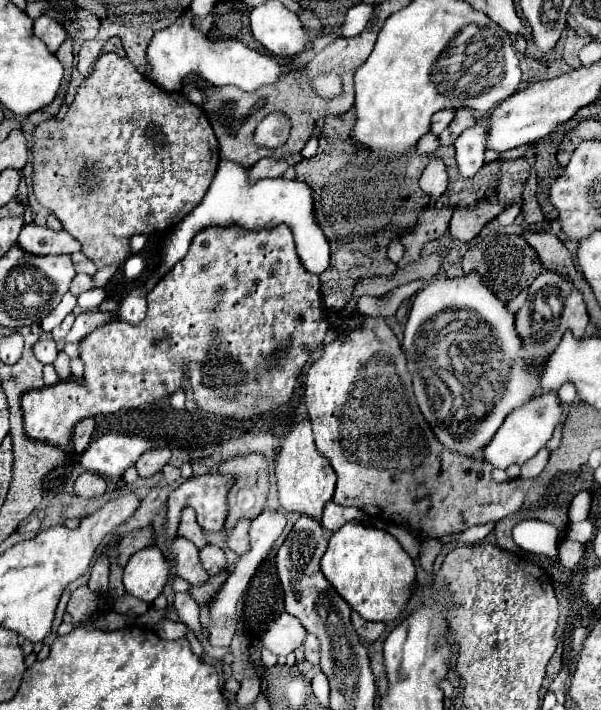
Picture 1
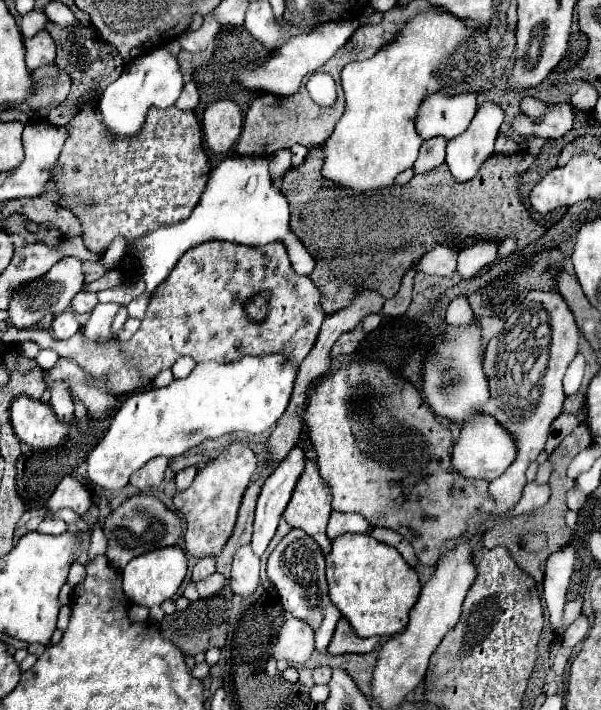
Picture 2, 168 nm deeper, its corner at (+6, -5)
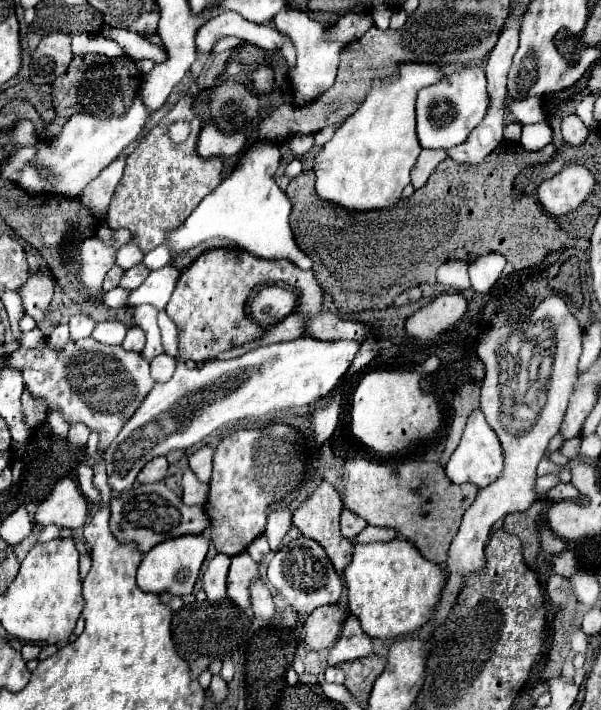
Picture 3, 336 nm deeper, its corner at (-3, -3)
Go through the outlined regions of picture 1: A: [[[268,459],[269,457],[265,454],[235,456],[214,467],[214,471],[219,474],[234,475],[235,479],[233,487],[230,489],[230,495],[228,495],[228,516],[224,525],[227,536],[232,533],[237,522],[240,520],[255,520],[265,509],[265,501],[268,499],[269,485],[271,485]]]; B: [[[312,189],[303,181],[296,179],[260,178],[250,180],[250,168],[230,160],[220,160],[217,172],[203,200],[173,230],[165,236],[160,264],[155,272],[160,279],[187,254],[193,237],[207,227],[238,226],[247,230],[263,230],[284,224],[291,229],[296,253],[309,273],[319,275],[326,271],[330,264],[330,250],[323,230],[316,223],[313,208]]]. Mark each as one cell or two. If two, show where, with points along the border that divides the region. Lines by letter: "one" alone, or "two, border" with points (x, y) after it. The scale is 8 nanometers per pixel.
A: one
B: one

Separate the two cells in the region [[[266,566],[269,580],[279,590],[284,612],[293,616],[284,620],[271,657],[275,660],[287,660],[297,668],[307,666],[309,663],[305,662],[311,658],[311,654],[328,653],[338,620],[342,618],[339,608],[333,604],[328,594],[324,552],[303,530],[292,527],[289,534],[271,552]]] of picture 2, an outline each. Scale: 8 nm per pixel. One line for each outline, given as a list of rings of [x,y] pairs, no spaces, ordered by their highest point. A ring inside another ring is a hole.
[[[292,527],[289,534],[277,544],[266,564],[266,574],[281,596],[284,612],[307,622],[314,631],[315,653],[328,653],[330,641],[342,614],[330,600],[326,579],[324,552],[319,544],[303,530]]]
[[[299,618],[284,620],[271,657],[275,660],[287,660],[291,665],[301,668],[309,664],[305,662],[311,658],[311,654],[316,654],[311,626]]]

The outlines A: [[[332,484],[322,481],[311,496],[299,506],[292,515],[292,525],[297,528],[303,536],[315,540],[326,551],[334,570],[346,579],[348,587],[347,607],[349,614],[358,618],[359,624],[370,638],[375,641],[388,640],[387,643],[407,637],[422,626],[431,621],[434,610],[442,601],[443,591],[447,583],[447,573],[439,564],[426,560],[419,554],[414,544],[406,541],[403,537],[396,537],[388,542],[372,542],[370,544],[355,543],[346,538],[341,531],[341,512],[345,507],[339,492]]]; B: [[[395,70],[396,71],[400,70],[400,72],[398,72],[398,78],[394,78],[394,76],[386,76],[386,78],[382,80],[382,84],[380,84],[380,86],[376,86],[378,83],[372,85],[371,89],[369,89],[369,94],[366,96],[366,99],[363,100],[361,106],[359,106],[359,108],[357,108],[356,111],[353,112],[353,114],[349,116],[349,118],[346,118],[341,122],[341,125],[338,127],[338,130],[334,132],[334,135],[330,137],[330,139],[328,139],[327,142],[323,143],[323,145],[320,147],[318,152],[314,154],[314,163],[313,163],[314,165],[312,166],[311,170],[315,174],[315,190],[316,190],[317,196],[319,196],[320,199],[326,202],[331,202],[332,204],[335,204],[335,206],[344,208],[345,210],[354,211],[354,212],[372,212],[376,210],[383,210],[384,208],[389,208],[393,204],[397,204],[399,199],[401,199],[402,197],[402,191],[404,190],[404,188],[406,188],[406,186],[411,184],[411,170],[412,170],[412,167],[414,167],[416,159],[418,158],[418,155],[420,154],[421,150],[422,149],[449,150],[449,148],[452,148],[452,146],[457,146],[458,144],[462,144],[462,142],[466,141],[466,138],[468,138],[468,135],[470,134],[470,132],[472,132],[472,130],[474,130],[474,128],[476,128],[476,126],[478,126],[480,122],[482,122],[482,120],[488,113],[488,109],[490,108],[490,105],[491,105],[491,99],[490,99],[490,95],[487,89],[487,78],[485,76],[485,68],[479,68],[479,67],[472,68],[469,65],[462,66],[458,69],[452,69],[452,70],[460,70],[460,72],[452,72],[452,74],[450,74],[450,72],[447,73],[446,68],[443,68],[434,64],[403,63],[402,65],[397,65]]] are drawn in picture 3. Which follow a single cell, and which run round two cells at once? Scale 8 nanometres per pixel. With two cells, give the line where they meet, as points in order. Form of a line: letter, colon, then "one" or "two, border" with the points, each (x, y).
A: two, border (354, 542), (352, 544), (351, 558), (342, 571), (342, 575)
B: two, border (447, 73), (434, 83), (424, 86), (416, 94), (415, 134), (422, 148)

